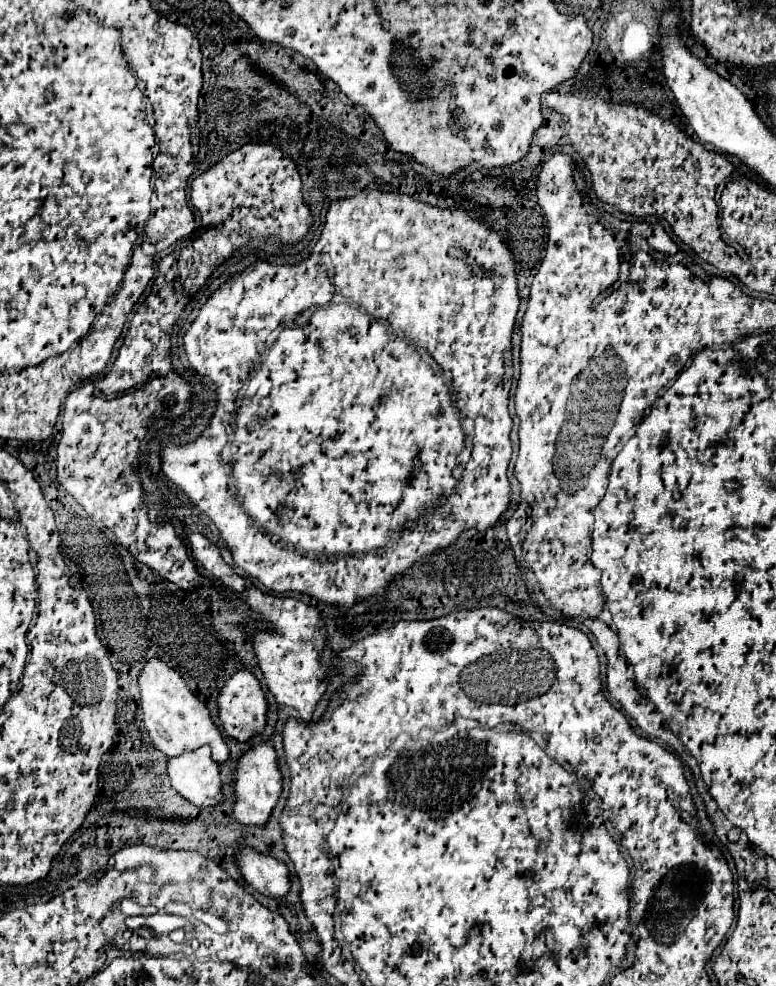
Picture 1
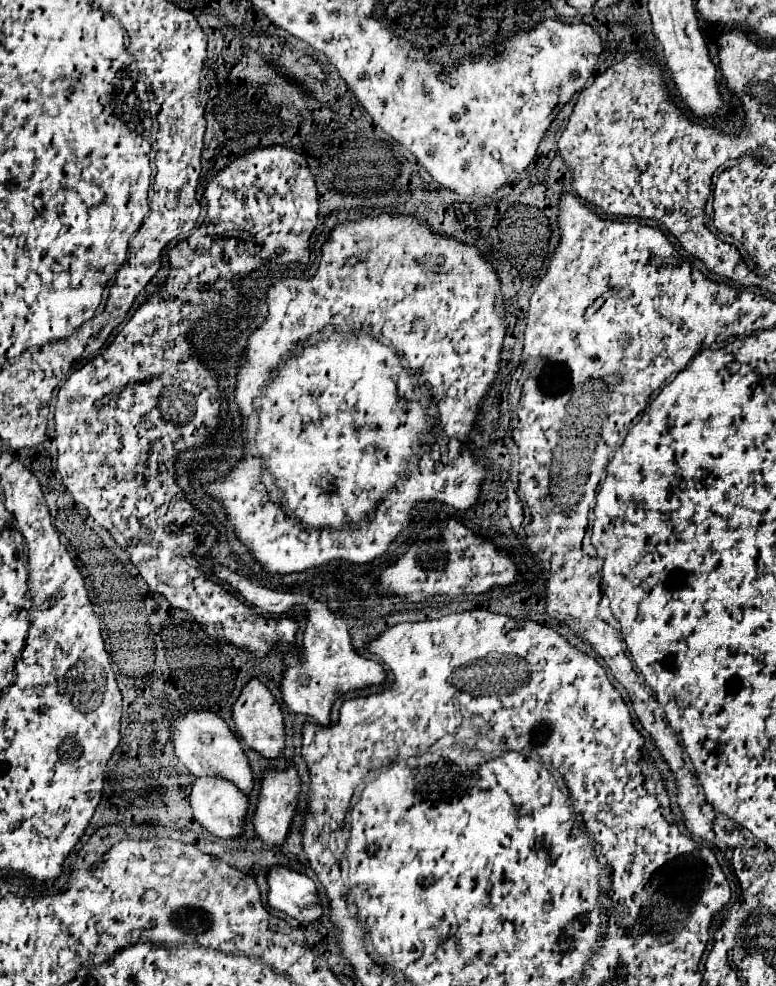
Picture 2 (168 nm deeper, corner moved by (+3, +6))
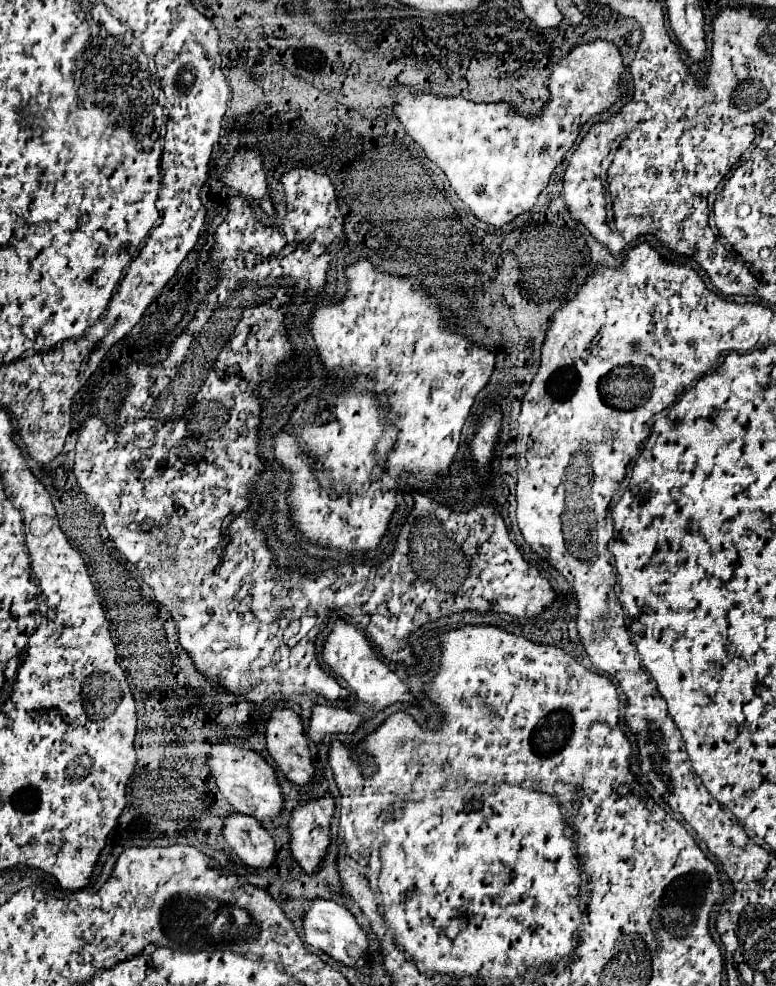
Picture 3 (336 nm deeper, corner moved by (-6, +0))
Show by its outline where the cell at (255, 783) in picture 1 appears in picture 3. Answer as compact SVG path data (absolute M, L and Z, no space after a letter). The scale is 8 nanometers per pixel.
M333 797L303 803L293 811L293 819L289 825L291 853L295 861L303 867L303 871L309 875L319 871L327 855L331 843L329 825L333 815L335 815Z

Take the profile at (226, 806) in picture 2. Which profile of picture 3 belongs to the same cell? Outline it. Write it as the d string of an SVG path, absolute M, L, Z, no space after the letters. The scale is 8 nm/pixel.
M233 813L227 817L223 837L235 849L239 859L253 869L269 869L277 857L273 837L255 817Z

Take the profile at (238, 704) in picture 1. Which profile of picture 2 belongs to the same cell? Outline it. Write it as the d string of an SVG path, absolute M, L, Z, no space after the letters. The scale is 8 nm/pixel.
M252 677L244 687L242 693L238 695L236 703L232 705L232 721L236 727L238 737L252 749L256 749L260 755L274 759L280 755L282 747L284 747L284 723L282 723L282 713L280 707L276 703L276 699L272 697L272 693L268 691L268 687L258 679Z

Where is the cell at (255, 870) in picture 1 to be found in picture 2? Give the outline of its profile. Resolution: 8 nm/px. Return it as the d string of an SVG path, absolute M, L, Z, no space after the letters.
M272 865L266 881L270 907L280 909L302 923L312 923L322 915L314 881L308 875L286 865Z

